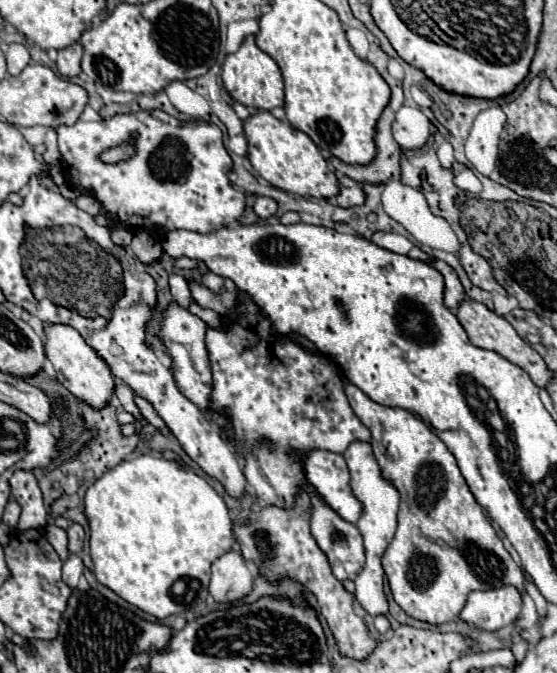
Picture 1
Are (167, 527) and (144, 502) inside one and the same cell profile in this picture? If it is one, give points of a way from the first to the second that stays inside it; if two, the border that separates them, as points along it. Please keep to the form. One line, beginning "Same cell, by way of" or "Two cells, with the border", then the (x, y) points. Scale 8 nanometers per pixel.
Same cell, by way of (160, 512)

